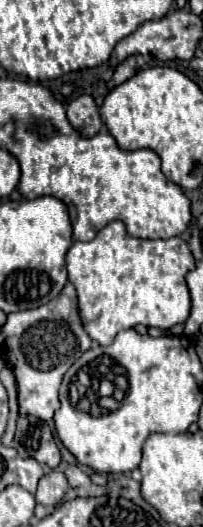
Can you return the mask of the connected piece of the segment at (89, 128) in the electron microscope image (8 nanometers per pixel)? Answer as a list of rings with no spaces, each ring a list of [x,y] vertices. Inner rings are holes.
[[[79,96],[71,100],[67,106],[67,120],[83,138],[91,138],[99,134],[103,128],[103,122],[99,118],[99,108],[95,106],[91,96]]]

